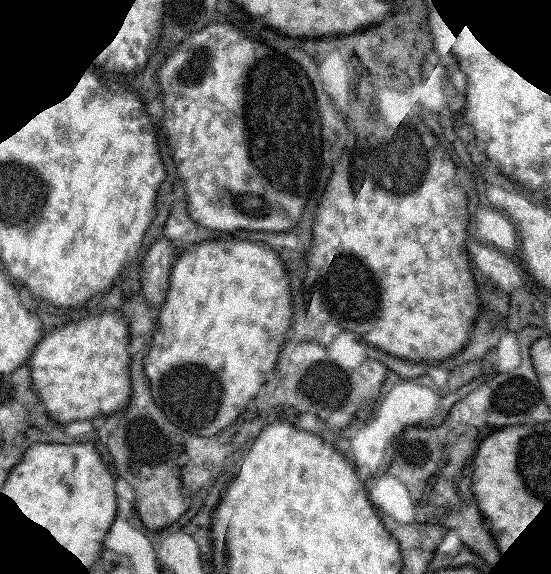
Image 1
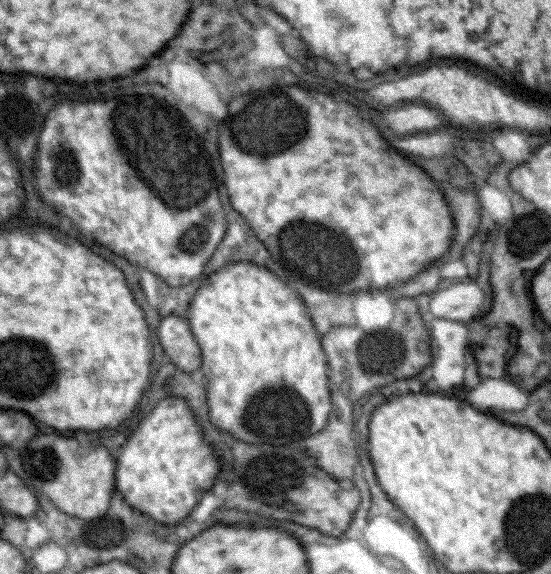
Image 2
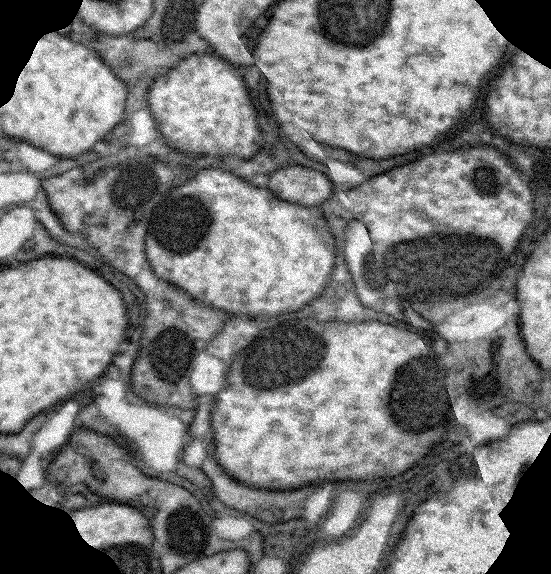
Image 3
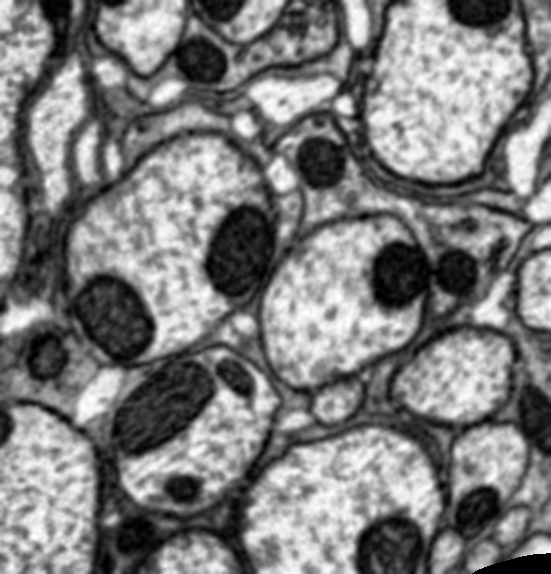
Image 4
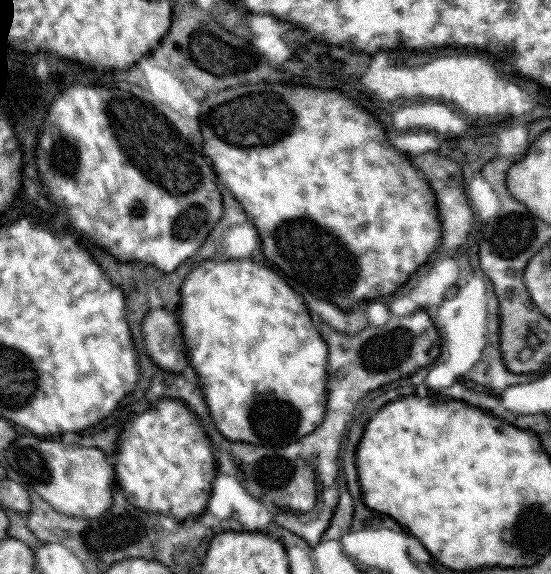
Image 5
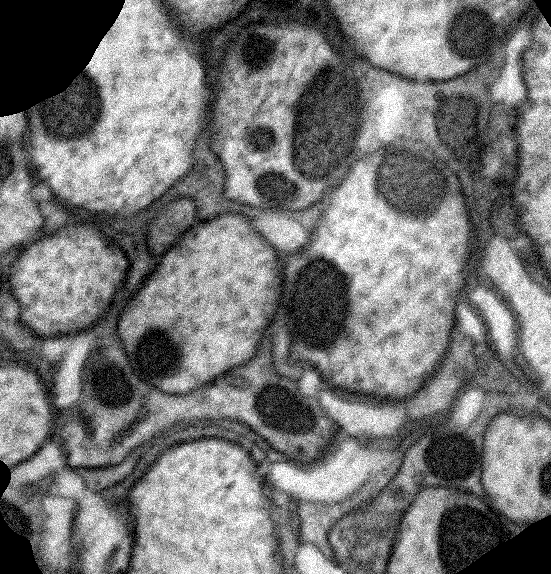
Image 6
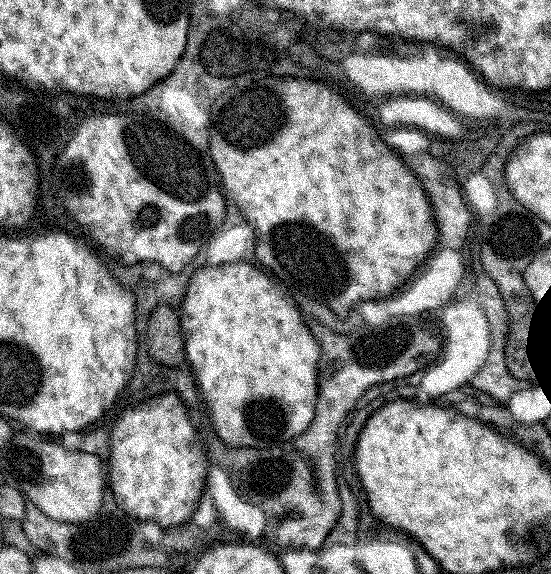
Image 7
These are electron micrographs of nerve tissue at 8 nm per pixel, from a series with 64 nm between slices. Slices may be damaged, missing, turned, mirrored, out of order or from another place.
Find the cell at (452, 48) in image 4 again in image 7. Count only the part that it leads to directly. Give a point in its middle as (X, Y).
(470, 501)

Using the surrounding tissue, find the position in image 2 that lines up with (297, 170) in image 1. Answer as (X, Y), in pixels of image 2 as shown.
(198, 176)

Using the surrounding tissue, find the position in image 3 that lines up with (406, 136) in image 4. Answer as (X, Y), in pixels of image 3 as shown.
(84, 319)

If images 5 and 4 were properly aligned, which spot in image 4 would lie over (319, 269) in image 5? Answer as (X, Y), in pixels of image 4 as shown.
(251, 250)

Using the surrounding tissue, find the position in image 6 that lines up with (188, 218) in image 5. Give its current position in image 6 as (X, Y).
(280, 185)

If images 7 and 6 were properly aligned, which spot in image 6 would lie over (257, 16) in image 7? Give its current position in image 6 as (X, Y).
(504, 133)

